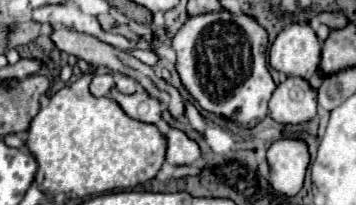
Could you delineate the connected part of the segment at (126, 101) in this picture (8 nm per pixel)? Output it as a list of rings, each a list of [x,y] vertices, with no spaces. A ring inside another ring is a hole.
[[[116,88],[110,90],[110,98],[114,102],[118,102],[118,106],[122,106],[122,110],[138,120],[138,122],[146,122],[146,124],[158,124],[160,122],[160,114],[162,114],[162,104],[156,102],[154,98],[148,98],[148,94],[144,94],[144,90],[138,90],[136,94],[122,94]]]

